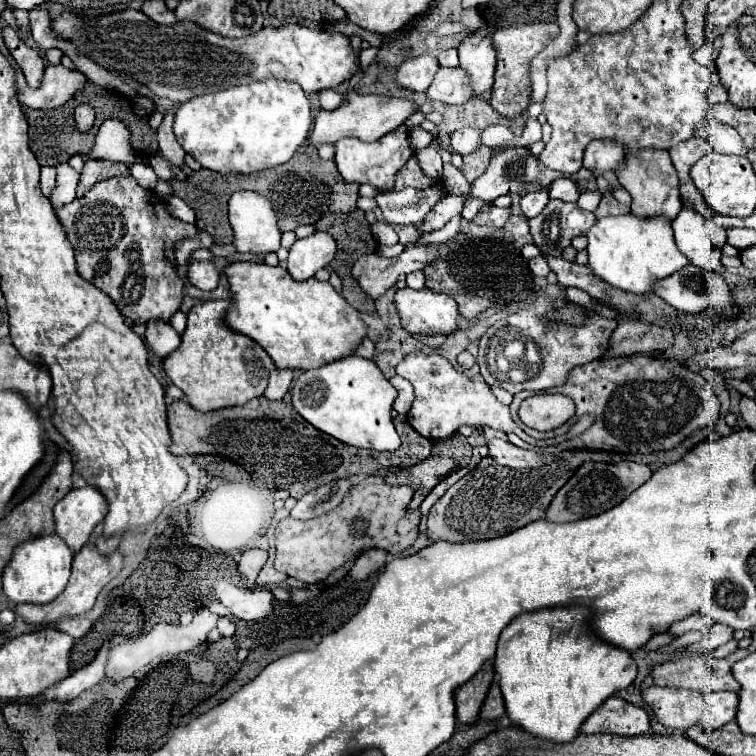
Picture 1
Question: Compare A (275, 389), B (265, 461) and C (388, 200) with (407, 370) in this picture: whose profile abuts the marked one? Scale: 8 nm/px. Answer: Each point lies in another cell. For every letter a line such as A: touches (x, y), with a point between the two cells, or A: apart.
A: apart
B: touches (416, 430)
C: apart

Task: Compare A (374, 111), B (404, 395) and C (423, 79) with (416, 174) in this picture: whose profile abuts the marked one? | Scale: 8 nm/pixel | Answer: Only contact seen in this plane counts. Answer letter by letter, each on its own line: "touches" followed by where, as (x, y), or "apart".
A: apart
B: apart
C: apart

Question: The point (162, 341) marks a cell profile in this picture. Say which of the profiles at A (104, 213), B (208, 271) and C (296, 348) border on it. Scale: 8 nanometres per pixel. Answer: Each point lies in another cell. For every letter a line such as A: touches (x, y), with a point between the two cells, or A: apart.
A: touches (158, 321)
B: apart
C: apart

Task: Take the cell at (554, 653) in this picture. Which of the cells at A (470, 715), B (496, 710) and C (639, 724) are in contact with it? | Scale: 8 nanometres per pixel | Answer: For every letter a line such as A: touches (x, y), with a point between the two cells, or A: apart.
A: touches (493, 671)
B: touches (501, 694)
C: touches (594, 710)

